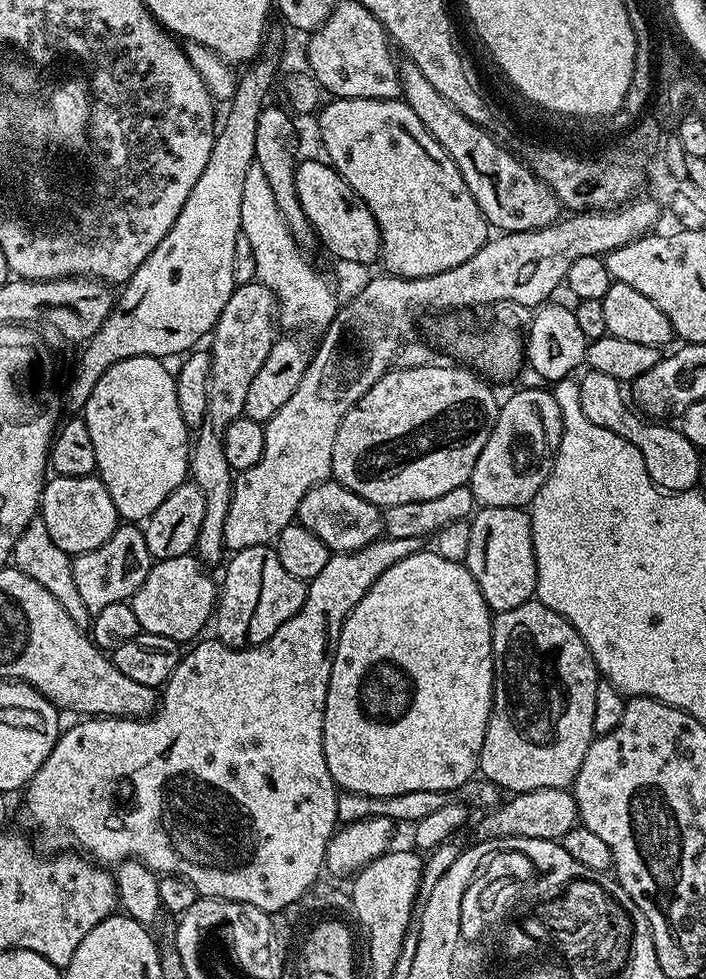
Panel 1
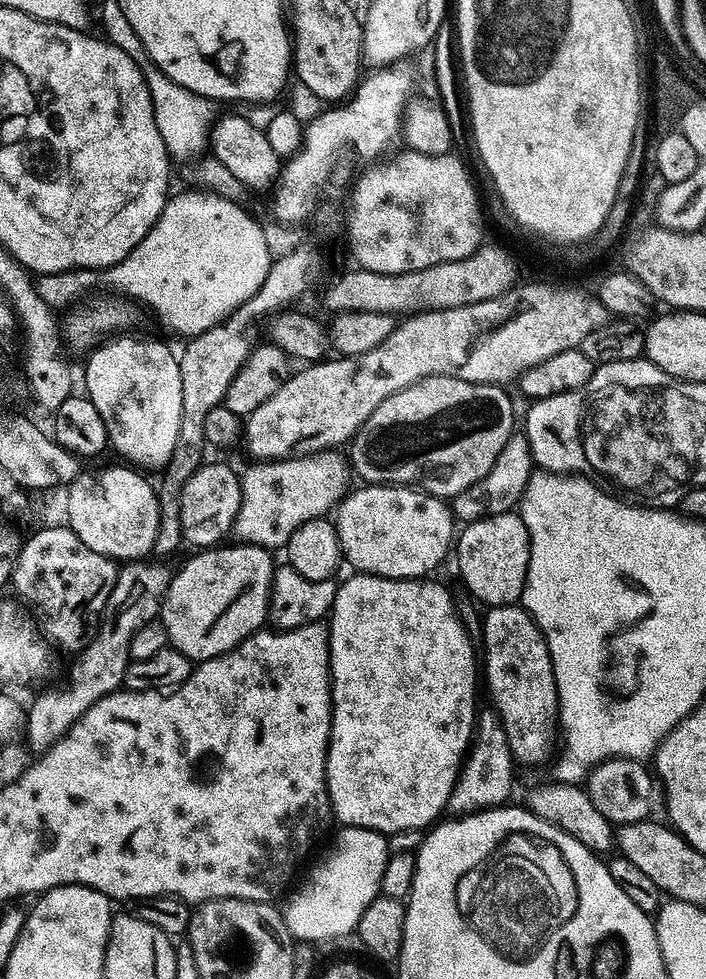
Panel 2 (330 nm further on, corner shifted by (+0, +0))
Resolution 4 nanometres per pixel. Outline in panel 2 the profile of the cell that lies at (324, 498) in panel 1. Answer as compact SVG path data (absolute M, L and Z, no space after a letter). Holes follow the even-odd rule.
M360 486L357 492L349 491L347 495L339 501L338 507L334 512L334 523L336 526L336 533L340 539L340 550L345 561L348 560L353 564L355 571L360 574L367 574L369 576L385 576L391 580L414 580L417 578L427 577L432 574L432 571L439 566L444 560L444 555L449 555L450 549L454 544L454 532L452 536L452 524L454 525L454 517L451 507L441 497L429 496L423 490L417 490L412 486Z

